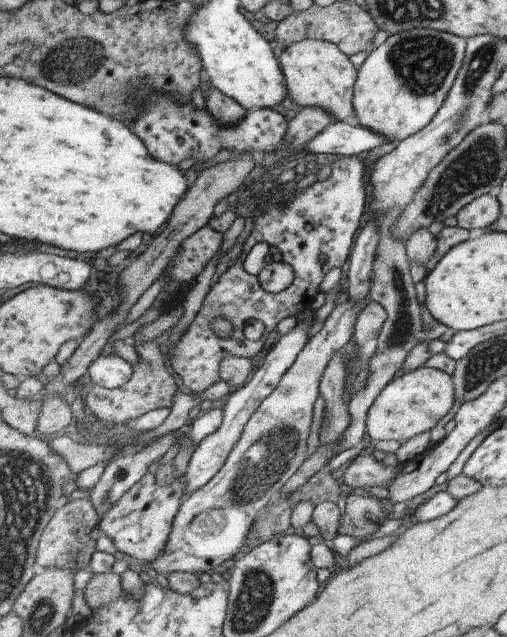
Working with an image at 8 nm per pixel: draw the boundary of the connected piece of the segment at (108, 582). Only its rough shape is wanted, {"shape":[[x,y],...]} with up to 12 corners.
{"shape":[[94,573],[83,589],[92,610],[119,600],[121,576]]}

